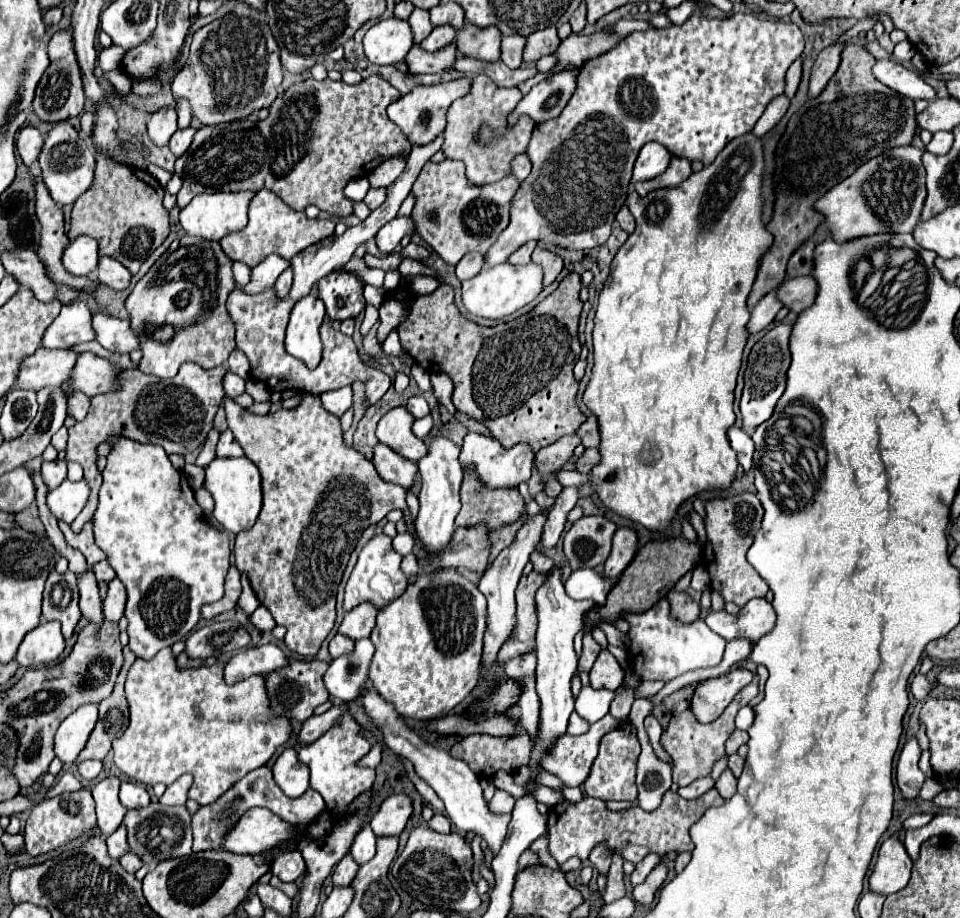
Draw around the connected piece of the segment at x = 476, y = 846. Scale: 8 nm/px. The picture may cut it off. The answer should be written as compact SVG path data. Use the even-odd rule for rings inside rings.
M476 836L476 838L470 842L470 846L472 846L472 850L474 850L472 880L474 880L474 884L478 884L478 880L480 880L480 878L486 879L491 886L492 891L495 886L495 878L492 870L484 864L484 852L482 852L482 848L480 848L480 842L482 842L482 838L480 838L480 836Z

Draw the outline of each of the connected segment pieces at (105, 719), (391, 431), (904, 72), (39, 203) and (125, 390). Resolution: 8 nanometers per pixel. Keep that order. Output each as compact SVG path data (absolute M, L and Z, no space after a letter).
M124 646L124 666L118 674L114 692L98 704L100 718L96 722L96 728L90 734L86 748L78 756L78 762L88 760L88 758L104 760L104 756L112 750L112 742L124 734L124 730L130 722L130 710L128 710L126 696L124 696L124 682L126 682L126 674L128 674L130 666L134 664L134 660L136 660L136 654L128 646Z
M392 408L384 418L378 422L376 436L382 444L390 446L400 456L408 458L410 462L418 462L426 456L426 444L414 436L412 432L414 416L406 408Z
M878 60L874 64L874 76L886 84L888 88L896 90L898 94L906 98L936 98L936 92L932 86L928 86L914 70L904 68L896 60Z
M38 174L34 178L34 190L36 190L36 216L40 220L40 226L42 226L42 240L40 240L40 248L38 248L38 258L40 262L44 262L46 266L46 274L60 286L70 286L78 292L84 292L84 294L94 294L96 288L98 288L98 280L92 280L92 278L78 278L74 274L70 274L64 264L62 264L62 254L66 250L66 246L70 244L66 232L64 232L64 214L62 210L58 208L58 204L50 198L50 192L42 180L42 176Z
M184 362L180 366L178 374L174 378L168 378L168 380L158 378L158 376L146 376L140 370L126 370L126 372L120 374L122 390L110 392L110 394L102 394L102 396L98 394L94 398L90 398L92 406L88 410L88 416L82 422L76 422L72 428L68 428L66 458L78 462L84 468L84 478L90 482L90 488L92 488L90 502L84 506L82 514L72 522L72 530L74 532L80 532L82 526L92 520L92 516L94 516L94 512L98 508L98 492L100 492L100 486L102 486L102 472L96 466L96 460L98 460L96 448L102 442L108 442L110 438L130 438L130 440L136 440L140 444L158 444L158 446L162 446L166 450L166 454L184 456L184 454L192 452L192 450L196 450L198 446L202 446L206 442L206 436L212 430L214 416L216 416L218 406L220 406L220 402L224 398L222 378L226 376L226 372L228 372L226 366L218 366L214 370L204 370L204 368L198 368L198 364L194 364L194 362Z

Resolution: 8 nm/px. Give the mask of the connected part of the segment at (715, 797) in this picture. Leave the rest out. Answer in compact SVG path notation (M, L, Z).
M710 788L704 796L696 800L684 800L672 790L668 790L662 798L662 804L654 812L644 812L642 808L612 812L606 808L604 800L584 796L576 804L566 804L564 816L550 816L550 822L548 822L550 854L558 864L566 862L572 856L588 860L594 846L606 844L612 852L618 852L624 860L636 866L650 852L666 854L670 850L676 850L676 852L694 850L694 844L690 844L692 840L688 834L690 826L698 822L708 808L722 806L722 804L724 804L724 798L718 794L716 788Z

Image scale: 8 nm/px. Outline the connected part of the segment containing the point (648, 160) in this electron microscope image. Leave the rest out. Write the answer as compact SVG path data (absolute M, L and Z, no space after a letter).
M650 142L650 144L642 146L642 150L638 154L638 162L634 166L632 182L642 182L642 180L660 176L668 168L670 158L672 158L672 154L658 142Z

